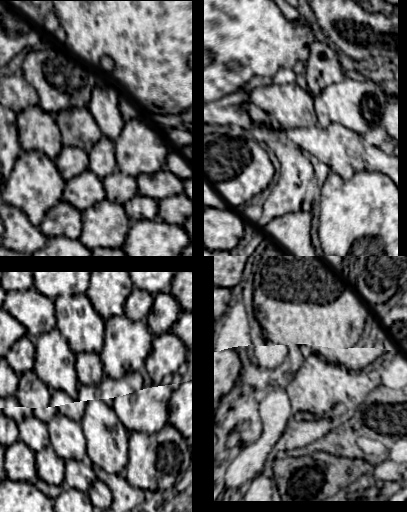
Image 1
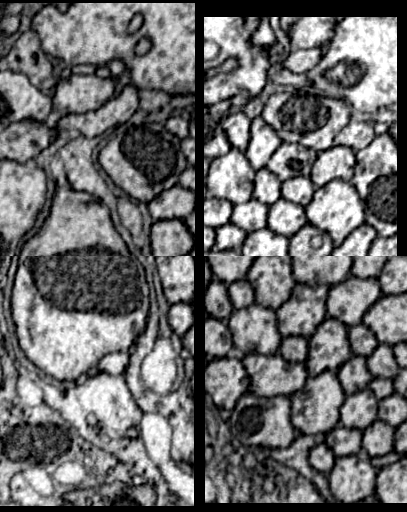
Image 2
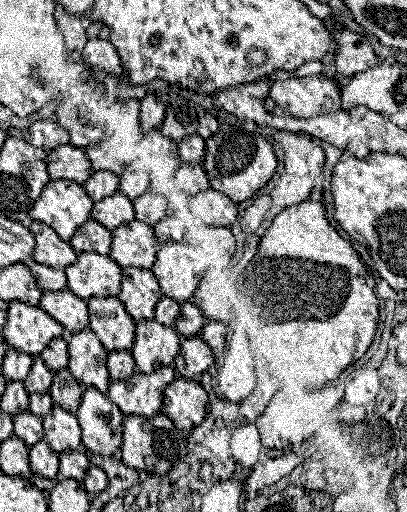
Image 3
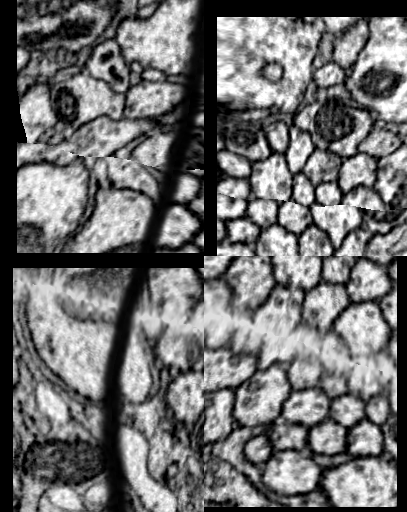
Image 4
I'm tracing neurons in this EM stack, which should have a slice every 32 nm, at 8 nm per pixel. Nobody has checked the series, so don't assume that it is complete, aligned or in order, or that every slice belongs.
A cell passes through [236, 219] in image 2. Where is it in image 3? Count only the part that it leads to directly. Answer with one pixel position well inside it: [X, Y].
[149, 209]

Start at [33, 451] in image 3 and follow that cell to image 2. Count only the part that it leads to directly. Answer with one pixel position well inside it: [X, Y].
[377, 440]

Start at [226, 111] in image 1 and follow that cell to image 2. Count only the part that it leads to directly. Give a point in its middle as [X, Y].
[150, 100]

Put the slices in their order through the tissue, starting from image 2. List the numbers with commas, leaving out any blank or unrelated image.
2, 4, 1, 3

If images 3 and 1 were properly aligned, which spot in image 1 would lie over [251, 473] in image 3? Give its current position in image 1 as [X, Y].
[279, 436]

